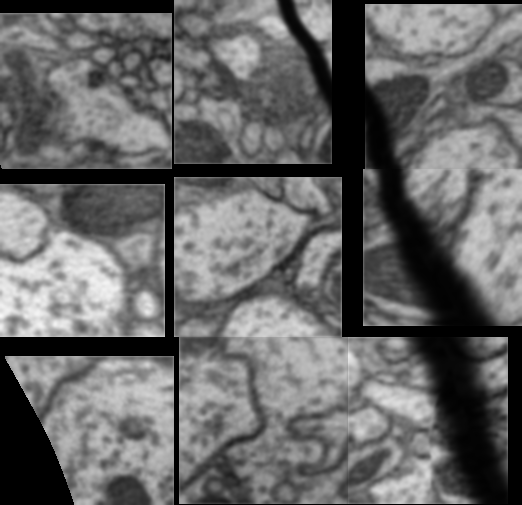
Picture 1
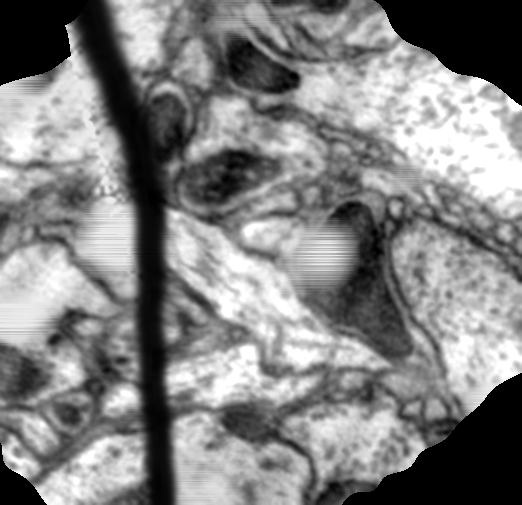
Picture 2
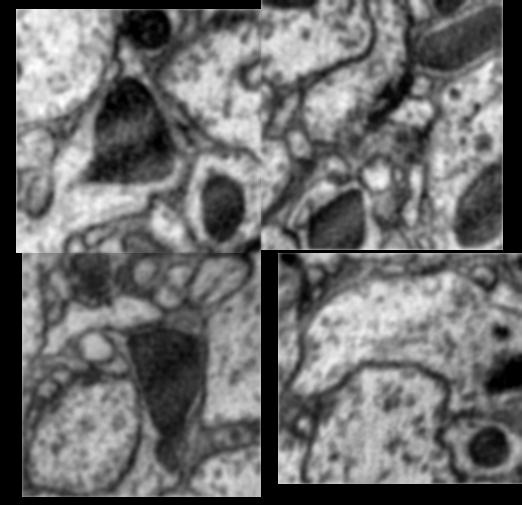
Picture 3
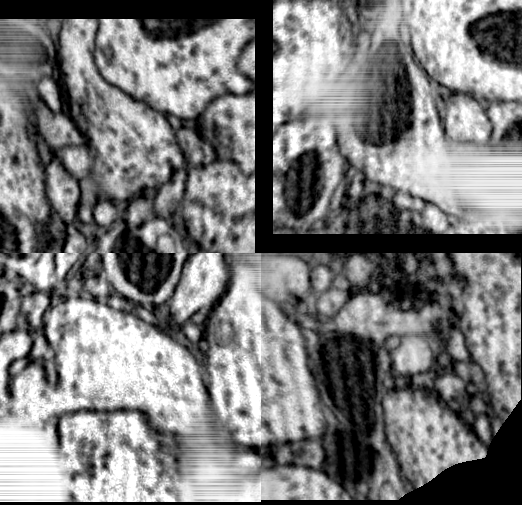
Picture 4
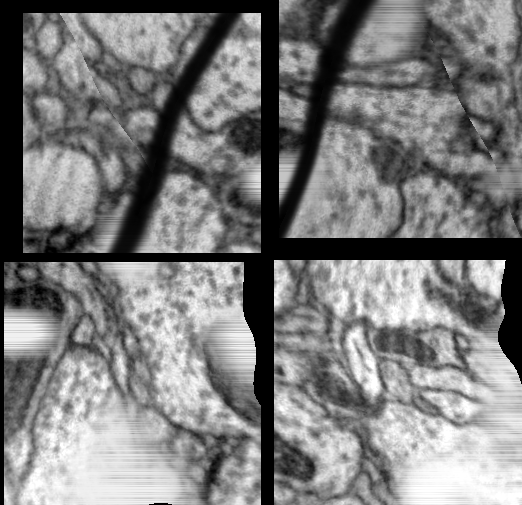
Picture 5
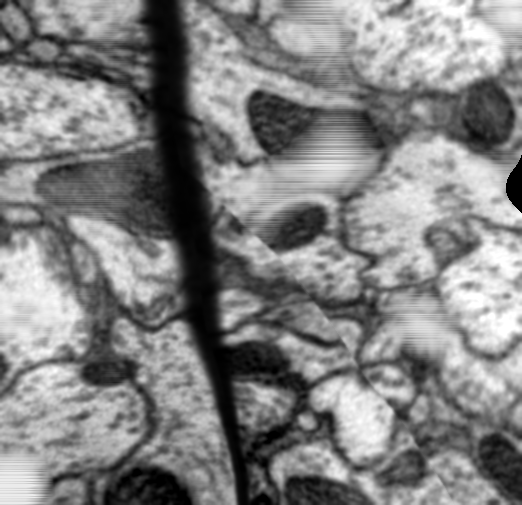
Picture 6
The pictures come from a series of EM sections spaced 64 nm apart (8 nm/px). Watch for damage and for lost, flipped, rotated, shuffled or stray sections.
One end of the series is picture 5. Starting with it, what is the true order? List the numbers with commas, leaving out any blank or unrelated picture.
5, 2, 6, 3, 4, 1

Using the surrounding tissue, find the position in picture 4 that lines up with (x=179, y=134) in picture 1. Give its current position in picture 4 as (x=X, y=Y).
(x=365, y=377)

